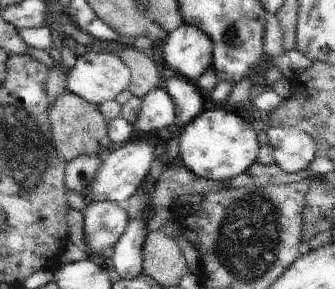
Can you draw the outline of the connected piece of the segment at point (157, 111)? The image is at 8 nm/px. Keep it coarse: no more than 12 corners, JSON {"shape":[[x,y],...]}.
{"shape":[[163,85],[142,101],[133,137],[175,124],[175,106]]}

